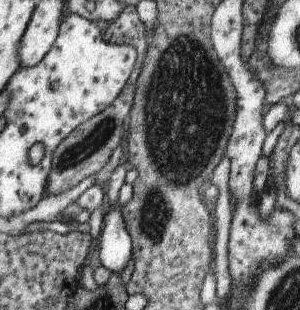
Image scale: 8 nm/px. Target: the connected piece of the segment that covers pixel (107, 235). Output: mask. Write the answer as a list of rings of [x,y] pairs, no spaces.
[[[118,203],[118,208],[113,210],[106,204],[105,209],[105,226],[102,228],[101,238],[98,241],[99,261],[111,274],[126,276],[132,265],[132,240],[126,231],[123,217],[120,213],[121,205]]]

